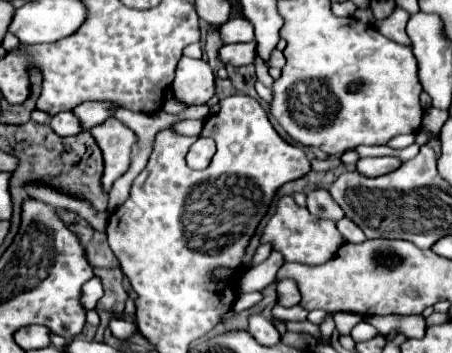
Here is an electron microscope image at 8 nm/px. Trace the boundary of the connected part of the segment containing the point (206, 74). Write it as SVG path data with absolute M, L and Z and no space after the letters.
M183 56L171 88L175 98L187 106L207 104L215 94L215 74L205 60Z

